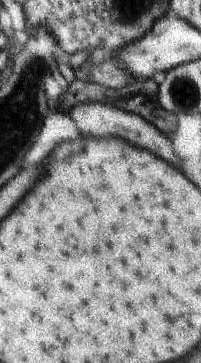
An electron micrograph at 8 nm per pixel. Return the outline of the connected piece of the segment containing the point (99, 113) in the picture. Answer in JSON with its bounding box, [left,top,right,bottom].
[70,103,182,171]

